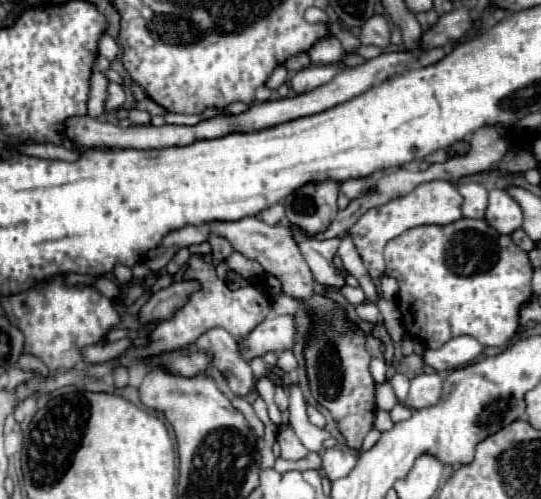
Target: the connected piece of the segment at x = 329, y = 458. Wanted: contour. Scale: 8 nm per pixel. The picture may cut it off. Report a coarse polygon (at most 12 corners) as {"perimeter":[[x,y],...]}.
{"perimeter":[[338,447],[322,453],[322,471],[330,481],[346,477],[356,455]]}

